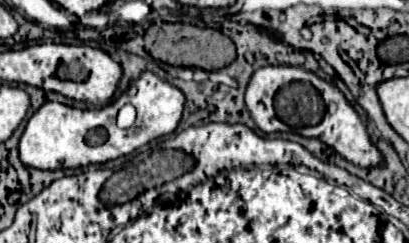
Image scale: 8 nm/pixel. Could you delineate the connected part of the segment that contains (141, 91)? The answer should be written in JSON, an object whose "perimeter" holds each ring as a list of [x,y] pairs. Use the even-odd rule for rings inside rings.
{"perimeter":[[[143,71],[137,79],[137,93],[133,97],[121,95],[117,101],[101,107],[101,109],[77,109],[57,101],[47,101],[41,105],[31,119],[19,141],[19,157],[25,165],[37,169],[57,169],[57,167],[85,167],[89,163],[105,163],[127,155],[149,141],[169,135],[177,129],[185,95],[175,85],[157,77],[153,71]],[[119,103],[131,103],[137,109],[137,119],[131,129],[119,129],[115,125],[115,117],[119,111]]]}

